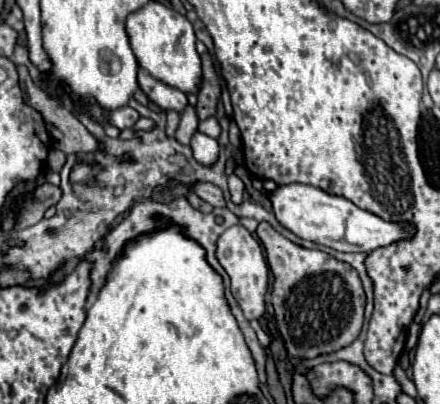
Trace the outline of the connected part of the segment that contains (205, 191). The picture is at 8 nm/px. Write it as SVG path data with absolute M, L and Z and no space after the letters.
M196 181L192 185L192 191L206 203L210 203L212 207L224 207L224 197L222 197L222 191L212 185L212 183L206 183L206 181Z

